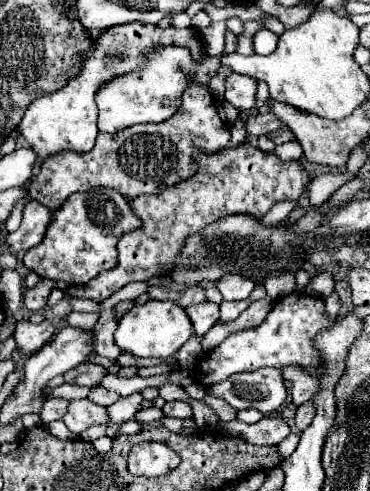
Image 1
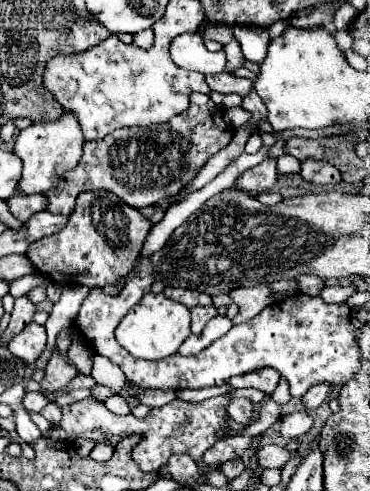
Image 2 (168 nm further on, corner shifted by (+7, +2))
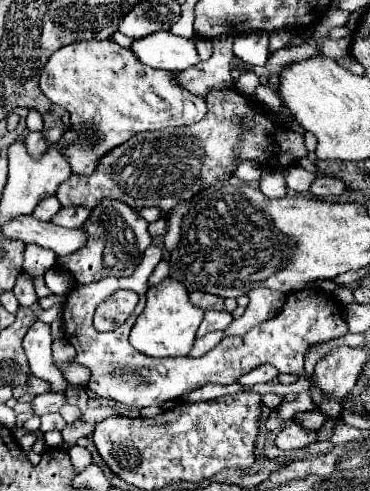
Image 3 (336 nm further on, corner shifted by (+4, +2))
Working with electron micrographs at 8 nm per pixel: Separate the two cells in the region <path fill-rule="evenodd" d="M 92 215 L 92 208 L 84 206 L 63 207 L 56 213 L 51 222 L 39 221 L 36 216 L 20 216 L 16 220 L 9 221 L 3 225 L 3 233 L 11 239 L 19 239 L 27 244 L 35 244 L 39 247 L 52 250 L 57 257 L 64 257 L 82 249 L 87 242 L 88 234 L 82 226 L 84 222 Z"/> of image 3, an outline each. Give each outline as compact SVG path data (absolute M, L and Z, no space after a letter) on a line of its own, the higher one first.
M84 206L63 207L56 213L55 218L51 219L52 224L67 229L78 229L84 226L84 222L92 215L92 208Z
M20 216L3 225L3 233L11 239L19 239L27 244L52 250L57 257L64 257L82 249L88 234L84 229L67 229L39 221L36 216Z

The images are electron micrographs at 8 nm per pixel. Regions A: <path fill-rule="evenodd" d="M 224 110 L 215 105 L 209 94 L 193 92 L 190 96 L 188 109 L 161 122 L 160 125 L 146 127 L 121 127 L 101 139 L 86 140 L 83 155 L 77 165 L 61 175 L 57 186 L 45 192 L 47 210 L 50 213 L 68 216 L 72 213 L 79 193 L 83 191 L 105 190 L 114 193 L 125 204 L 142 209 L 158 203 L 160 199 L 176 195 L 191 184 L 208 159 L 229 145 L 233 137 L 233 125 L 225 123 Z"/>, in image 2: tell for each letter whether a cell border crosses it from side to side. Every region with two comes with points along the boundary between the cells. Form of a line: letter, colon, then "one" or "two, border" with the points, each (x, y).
A: one

